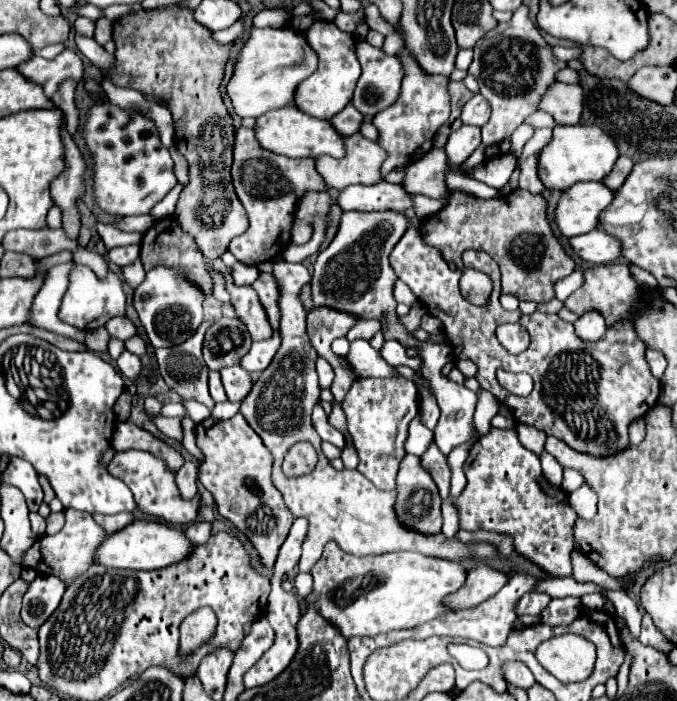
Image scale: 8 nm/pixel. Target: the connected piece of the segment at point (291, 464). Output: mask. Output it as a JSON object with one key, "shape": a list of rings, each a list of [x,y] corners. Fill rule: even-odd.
{"shape":[[[300,442],[289,449],[281,467],[286,476],[299,477],[310,473],[317,461],[318,456],[314,447],[308,442]]]}

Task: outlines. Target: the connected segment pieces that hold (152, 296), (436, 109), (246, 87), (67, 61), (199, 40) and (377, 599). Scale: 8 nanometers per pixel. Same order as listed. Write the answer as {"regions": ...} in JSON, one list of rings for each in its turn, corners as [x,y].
{"regions":[[[[156,267],[148,271],[146,281],[134,291],[134,309],[140,315],[142,327],[146,329],[150,343],[154,349],[160,347],[176,347],[190,339],[200,323],[204,321],[202,315],[202,301],[204,295],[200,289],[192,287],[190,281],[180,275],[184,271],[166,271],[166,267]]],[[[406,49],[402,51],[402,63],[406,67],[406,79],[402,81],[402,95],[398,97],[398,103],[372,117],[372,123],[380,131],[380,145],[388,153],[388,159],[382,165],[384,177],[392,169],[400,169],[422,159],[426,151],[432,149],[432,141],[438,127],[444,125],[450,117],[450,97],[446,89],[450,79],[440,75],[426,75],[422,69],[418,69],[418,63],[412,63],[410,53]]],[[[286,27],[286,29],[252,29],[250,39],[244,43],[240,59],[234,69],[234,77],[228,83],[228,95],[232,99],[232,105],[240,117],[260,117],[270,109],[278,109],[284,105],[290,105],[294,101],[294,91],[296,87],[310,77],[318,69],[318,57],[310,49],[304,33]]],[[[66,49],[56,59],[50,59],[50,61],[42,59],[42,57],[34,57],[26,63],[22,63],[22,67],[18,67],[18,71],[22,75],[26,75],[30,81],[42,83],[46,95],[50,95],[50,97],[58,91],[62,81],[74,79],[76,83],[80,83],[84,77],[82,59],[72,49]]],[[[168,5],[160,9],[150,9],[150,11],[142,9],[142,11],[130,13],[128,17],[118,19],[114,23],[114,43],[116,43],[116,63],[110,71],[114,85],[132,87],[144,95],[162,99],[164,105],[172,113],[174,131],[176,131],[174,145],[186,157],[188,177],[190,177],[188,185],[180,193],[180,201],[176,205],[174,217],[178,219],[184,231],[194,233],[194,239],[200,251],[204,251],[206,257],[216,259],[228,249],[234,237],[242,235],[248,229],[248,215],[234,193],[234,185],[230,177],[236,129],[234,129],[232,117],[226,111],[224,99],[220,95],[220,85],[224,79],[224,69],[226,69],[226,61],[228,61],[232,43],[218,45],[212,39],[210,29],[200,25],[194,19],[192,11],[180,9],[178,5]]],[[[336,543],[324,547],[322,559],[312,569],[314,593],[306,599],[316,599],[318,611],[332,619],[344,637],[372,637],[394,629],[414,629],[434,617],[448,613],[444,597],[456,593],[466,581],[466,569],[460,563],[436,559],[418,553],[386,553],[370,559],[358,559],[342,553]]]]}

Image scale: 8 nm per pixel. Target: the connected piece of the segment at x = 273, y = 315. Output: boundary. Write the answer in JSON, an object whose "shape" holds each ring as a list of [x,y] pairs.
{"shape":[[[260,273],[260,277],[252,283],[252,287],[256,289],[260,303],[266,309],[270,327],[276,331],[280,325],[280,307],[278,307],[278,297],[280,297],[280,289],[278,289],[278,281],[272,273]]]}

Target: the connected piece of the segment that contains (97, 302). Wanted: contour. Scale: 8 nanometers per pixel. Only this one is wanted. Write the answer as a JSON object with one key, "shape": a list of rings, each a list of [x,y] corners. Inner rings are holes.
{"shape":[[[76,265],[70,273],[70,285],[68,285],[68,291],[64,295],[58,317],[64,323],[74,325],[82,331],[92,331],[98,325],[104,325],[110,317],[124,315],[126,313],[124,307],[126,307],[126,293],[124,293],[122,277],[118,271],[108,271],[108,275],[104,279],[100,279],[90,267]]]}

